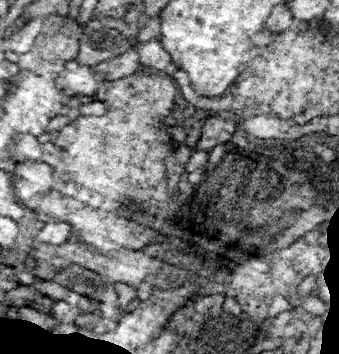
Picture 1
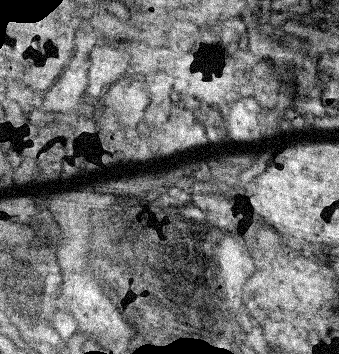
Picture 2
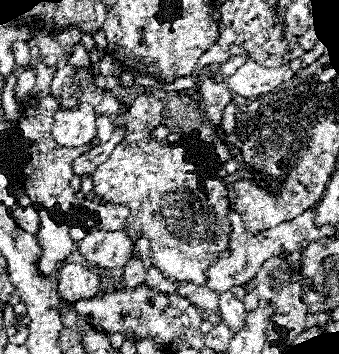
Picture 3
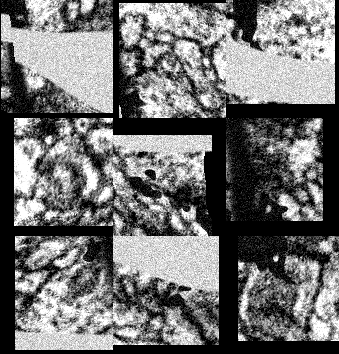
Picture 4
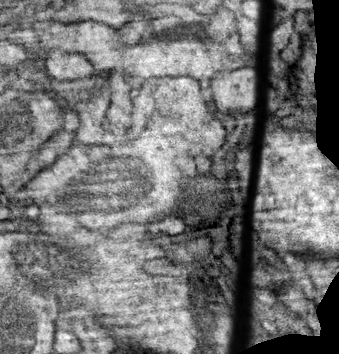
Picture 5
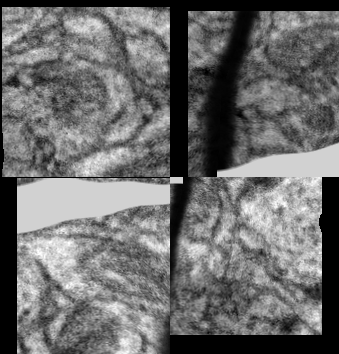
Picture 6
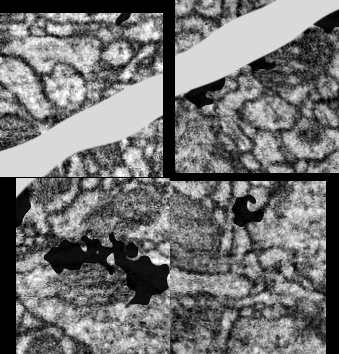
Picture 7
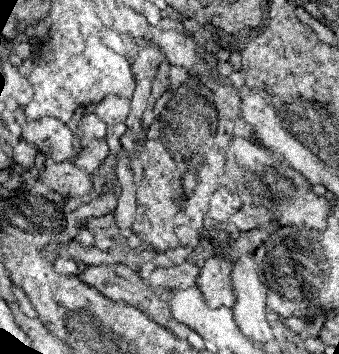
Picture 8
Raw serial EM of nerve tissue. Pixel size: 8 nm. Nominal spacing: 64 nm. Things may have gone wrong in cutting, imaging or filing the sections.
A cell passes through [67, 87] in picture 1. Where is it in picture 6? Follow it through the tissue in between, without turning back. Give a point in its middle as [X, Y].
[271, 95]

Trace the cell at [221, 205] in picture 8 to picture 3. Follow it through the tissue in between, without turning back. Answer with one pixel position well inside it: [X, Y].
[110, 216]

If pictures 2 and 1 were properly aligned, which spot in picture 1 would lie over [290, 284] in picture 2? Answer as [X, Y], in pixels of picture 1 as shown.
[290, 75]

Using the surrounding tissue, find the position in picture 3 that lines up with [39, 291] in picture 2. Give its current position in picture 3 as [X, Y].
[333, 259]

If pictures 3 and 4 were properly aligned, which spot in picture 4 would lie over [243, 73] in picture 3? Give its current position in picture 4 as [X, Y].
[316, 142]

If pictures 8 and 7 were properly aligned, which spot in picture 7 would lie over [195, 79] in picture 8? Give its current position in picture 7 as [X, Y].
[200, 273]

